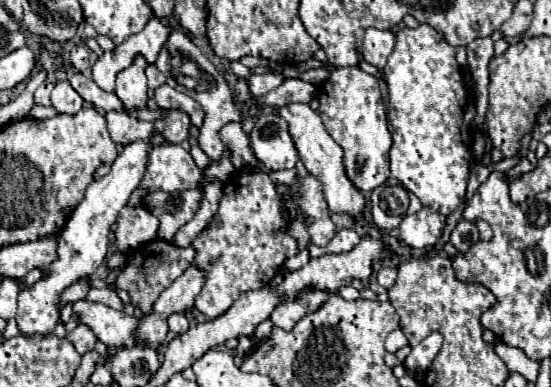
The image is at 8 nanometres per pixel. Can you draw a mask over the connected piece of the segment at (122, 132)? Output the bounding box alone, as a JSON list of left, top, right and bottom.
[106,111,164,143]

